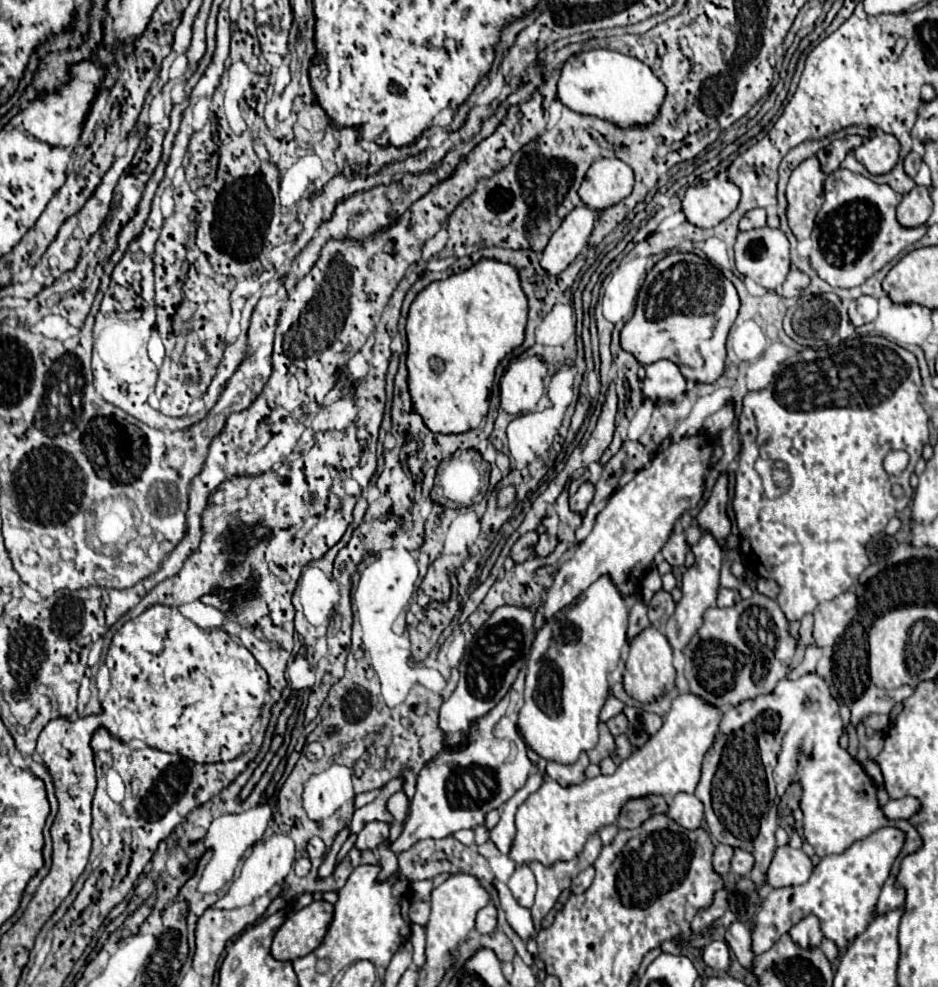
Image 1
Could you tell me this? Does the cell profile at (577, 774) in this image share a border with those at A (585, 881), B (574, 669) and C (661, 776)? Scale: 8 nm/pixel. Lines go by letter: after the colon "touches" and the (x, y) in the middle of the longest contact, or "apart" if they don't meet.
A: apart
B: touches (565, 763)
C: touches (560, 783)

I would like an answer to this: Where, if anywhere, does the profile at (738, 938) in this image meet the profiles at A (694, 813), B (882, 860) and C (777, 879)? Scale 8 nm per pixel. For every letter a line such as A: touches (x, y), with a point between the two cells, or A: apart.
A: apart
B: touches (750, 942)
C: apart

